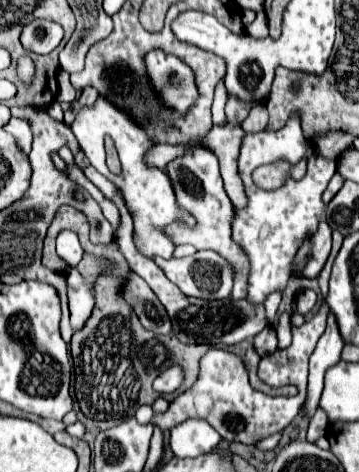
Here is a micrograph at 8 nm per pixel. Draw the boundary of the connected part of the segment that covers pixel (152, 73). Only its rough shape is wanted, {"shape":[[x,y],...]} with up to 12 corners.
{"shape":[[159,48],[143,62],[165,108],[187,114],[199,98],[195,72]]}

